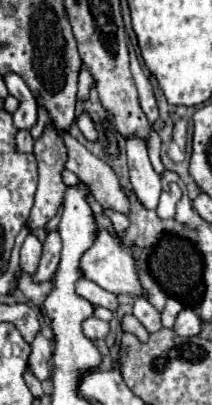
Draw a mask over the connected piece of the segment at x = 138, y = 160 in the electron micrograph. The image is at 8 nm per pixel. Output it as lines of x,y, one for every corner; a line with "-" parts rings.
128,137
126,153
128,153
128,169
134,193
148,209
156,209
162,185
158,173
150,165
146,143
140,141
140,137

